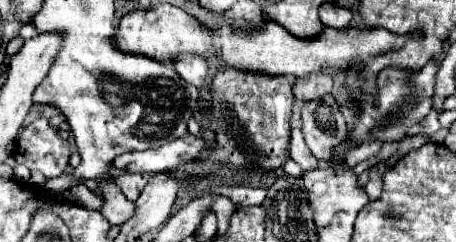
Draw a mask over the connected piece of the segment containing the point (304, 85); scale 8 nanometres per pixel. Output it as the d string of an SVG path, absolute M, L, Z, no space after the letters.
M312 75L312 77L304 77L294 83L294 97L298 101L308 101L308 99L328 95L330 89L332 89L332 77Z

